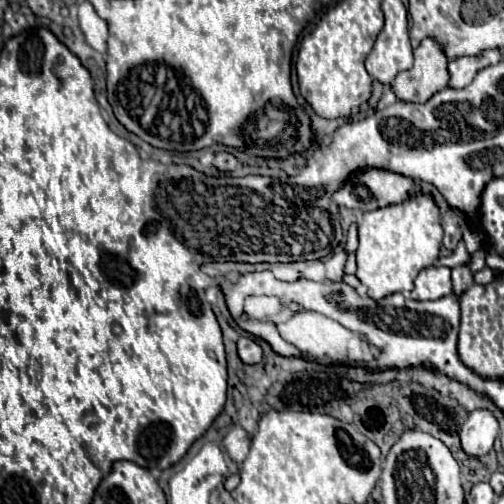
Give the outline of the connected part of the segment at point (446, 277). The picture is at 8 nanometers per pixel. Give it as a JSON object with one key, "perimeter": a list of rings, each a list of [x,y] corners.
{"perimeter":[[[427,267],[417,275],[415,287],[409,297],[417,301],[427,301],[427,299],[441,299],[451,293],[453,293],[451,269],[449,267]]]}

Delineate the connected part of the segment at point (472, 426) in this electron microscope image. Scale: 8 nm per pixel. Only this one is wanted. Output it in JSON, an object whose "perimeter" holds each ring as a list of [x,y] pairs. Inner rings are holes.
{"perimeter":[[[473,411],[459,431],[461,449],[469,457],[483,457],[491,451],[497,433],[497,419],[489,411]]]}

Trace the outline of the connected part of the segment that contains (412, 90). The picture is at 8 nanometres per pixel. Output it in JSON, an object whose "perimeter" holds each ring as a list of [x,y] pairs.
{"perimeter":[[[423,39],[423,43],[413,51],[413,55],[413,67],[409,71],[397,73],[391,89],[401,101],[427,103],[437,91],[447,87],[447,57],[433,39]]]}

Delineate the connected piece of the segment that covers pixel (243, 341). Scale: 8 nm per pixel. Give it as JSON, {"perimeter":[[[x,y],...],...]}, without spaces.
{"perimeter":[[[241,337],[237,341],[237,355],[245,365],[261,363],[261,347],[255,341],[251,341],[249,337]]]}

